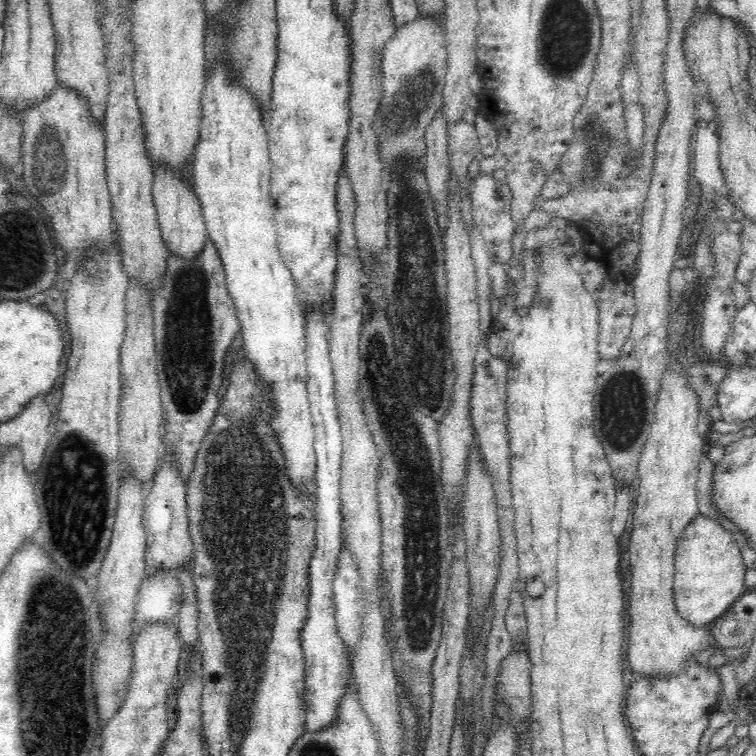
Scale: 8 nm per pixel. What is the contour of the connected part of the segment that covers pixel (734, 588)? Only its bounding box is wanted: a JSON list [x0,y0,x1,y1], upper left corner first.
[673,514,749,627]

